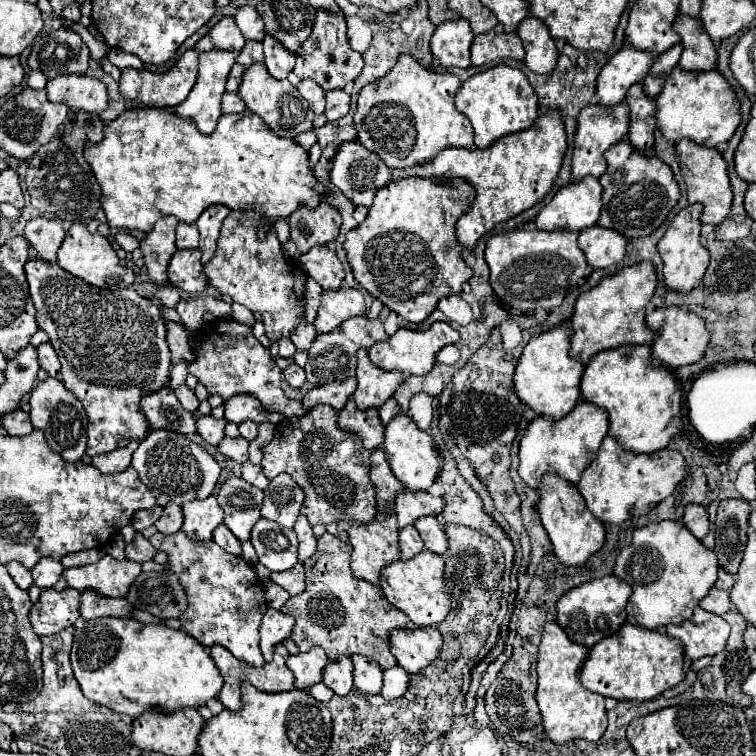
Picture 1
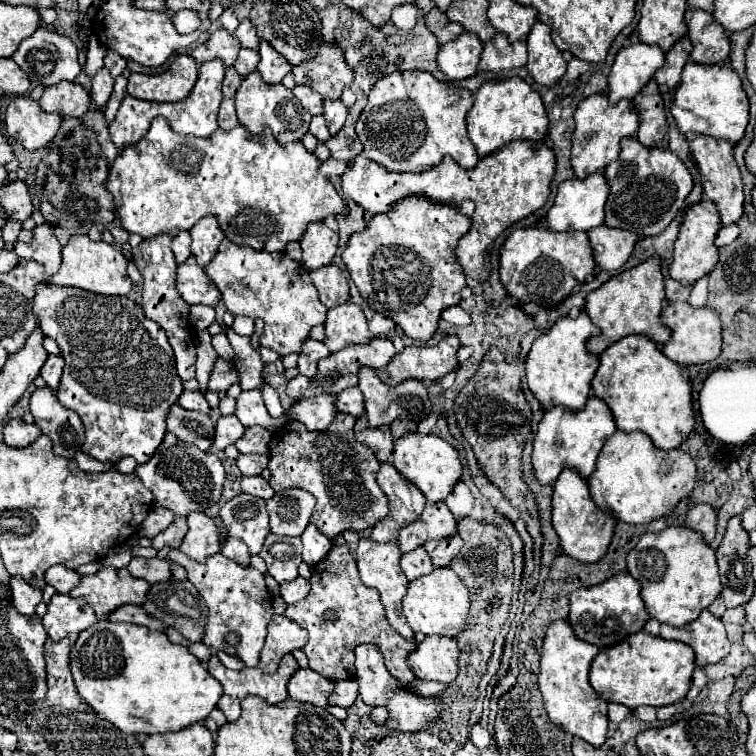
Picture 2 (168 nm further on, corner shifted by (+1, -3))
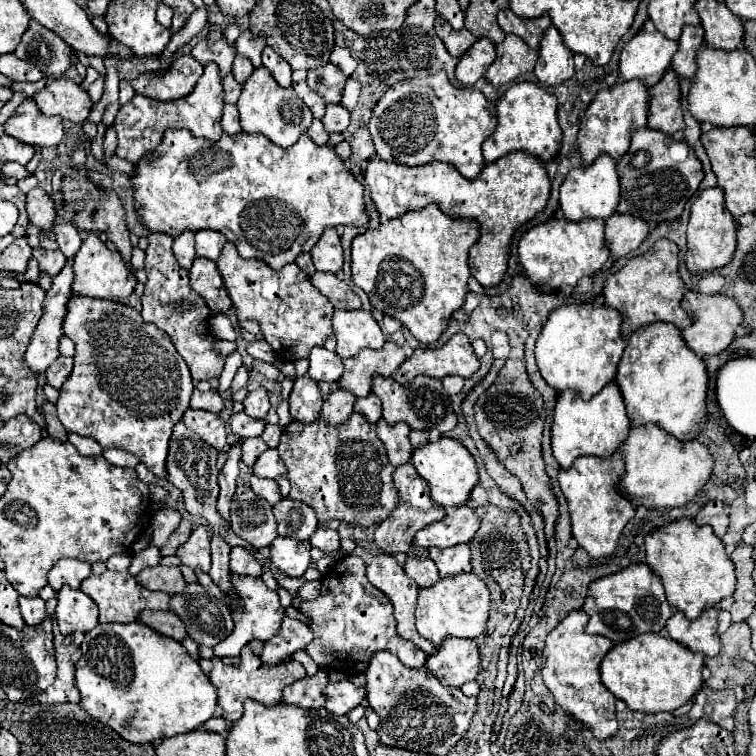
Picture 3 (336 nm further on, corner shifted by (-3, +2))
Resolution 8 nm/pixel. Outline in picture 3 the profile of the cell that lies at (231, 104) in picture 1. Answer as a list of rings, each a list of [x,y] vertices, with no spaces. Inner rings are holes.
[[[226,103],[226,105],[224,105],[222,129],[224,129],[226,133],[230,133],[230,135],[242,131],[242,127],[240,127],[240,123],[238,123],[238,109],[236,109],[234,103]]]

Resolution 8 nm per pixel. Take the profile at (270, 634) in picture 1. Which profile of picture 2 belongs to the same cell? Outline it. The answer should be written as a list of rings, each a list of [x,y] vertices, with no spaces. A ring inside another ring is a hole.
[[[274,616],[268,624],[266,644],[260,654],[258,668],[266,674],[274,674],[282,656],[290,654],[296,648],[302,648],[308,640],[308,632],[294,624],[286,616]]]

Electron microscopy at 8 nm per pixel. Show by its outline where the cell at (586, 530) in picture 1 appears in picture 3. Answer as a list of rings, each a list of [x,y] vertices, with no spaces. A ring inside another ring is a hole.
[[[614,453],[610,459],[578,457],[570,469],[560,469],[560,489],[568,501],[572,519],[572,537],[594,559],[614,553],[624,525],[634,517],[634,505],[618,493],[616,481],[622,473],[622,461]]]

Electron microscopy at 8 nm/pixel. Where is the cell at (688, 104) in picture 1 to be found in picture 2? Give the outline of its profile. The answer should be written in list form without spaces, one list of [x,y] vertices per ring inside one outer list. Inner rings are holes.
[[[688,62],[682,72],[682,82],[676,88],[674,104],[670,108],[678,128],[682,134],[706,134],[714,138],[724,138],[730,142],[740,142],[744,130],[748,126],[750,104],[748,96],[742,90],[740,76],[728,62],[720,62],[714,66],[704,66],[696,62]]]

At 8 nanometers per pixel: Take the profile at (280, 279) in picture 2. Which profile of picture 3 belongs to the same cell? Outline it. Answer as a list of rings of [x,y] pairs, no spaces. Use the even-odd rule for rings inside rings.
[[[226,243],[216,267],[236,307],[238,319],[256,319],[262,327],[264,339],[272,345],[274,353],[278,353],[278,359],[296,361],[308,357],[314,345],[324,345],[324,341],[332,335],[334,307],[312,287],[310,277],[296,263],[288,263],[276,271],[260,259],[240,257],[234,243]]]

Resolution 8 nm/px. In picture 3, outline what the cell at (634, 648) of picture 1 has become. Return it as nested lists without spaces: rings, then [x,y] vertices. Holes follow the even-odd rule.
[[[642,633],[630,641],[614,645],[600,665],[602,683],[622,699],[632,711],[674,711],[688,703],[702,687],[704,655],[692,653],[674,639],[666,639],[658,633]]]

